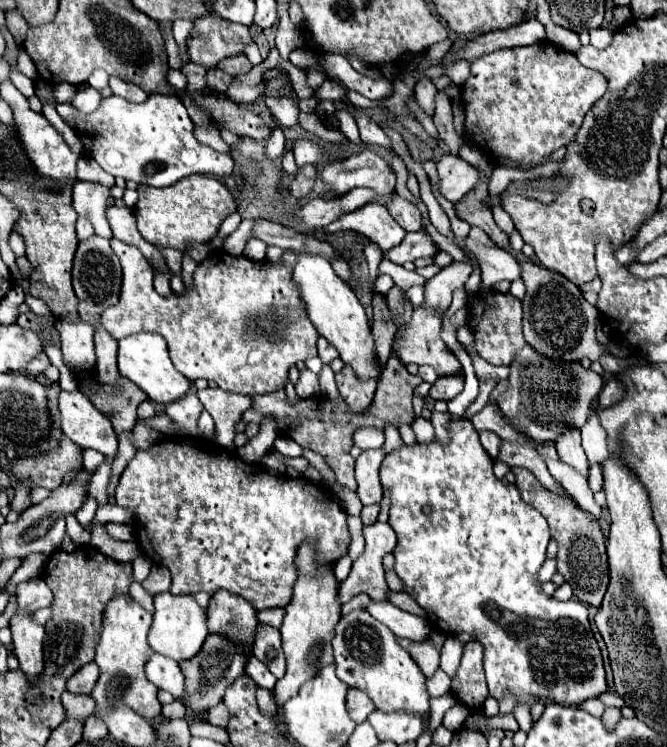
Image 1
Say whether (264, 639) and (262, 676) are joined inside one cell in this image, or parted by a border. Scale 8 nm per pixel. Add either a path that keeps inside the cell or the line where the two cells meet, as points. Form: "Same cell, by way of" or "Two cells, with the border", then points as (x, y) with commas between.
Two cells, with the border (252, 655), (255, 658), (257, 658), (257, 660), (260, 660), (263, 664), (265, 664), (265, 666), (267, 666), (267, 668), (278, 679)

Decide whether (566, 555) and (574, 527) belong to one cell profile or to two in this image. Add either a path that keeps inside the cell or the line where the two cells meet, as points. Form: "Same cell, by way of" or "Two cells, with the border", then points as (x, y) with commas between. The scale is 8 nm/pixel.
Same cell, by way of (565, 541)

